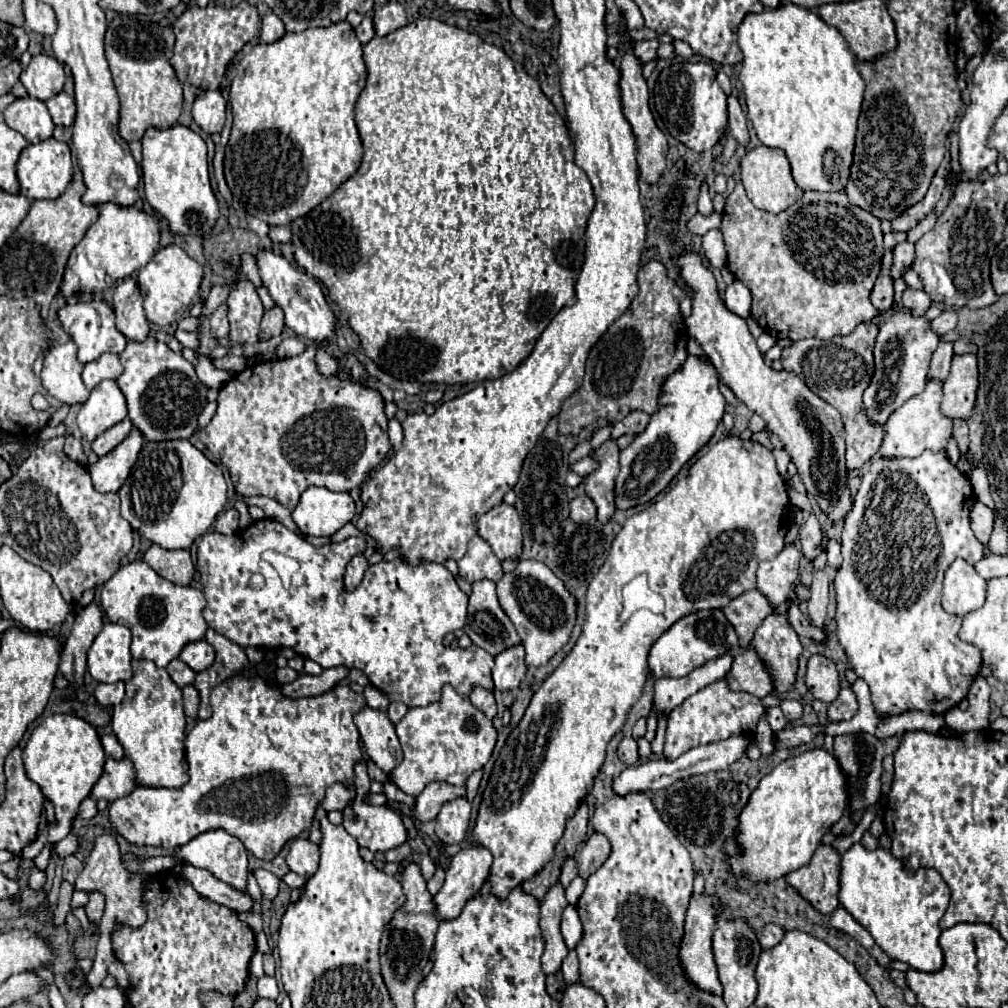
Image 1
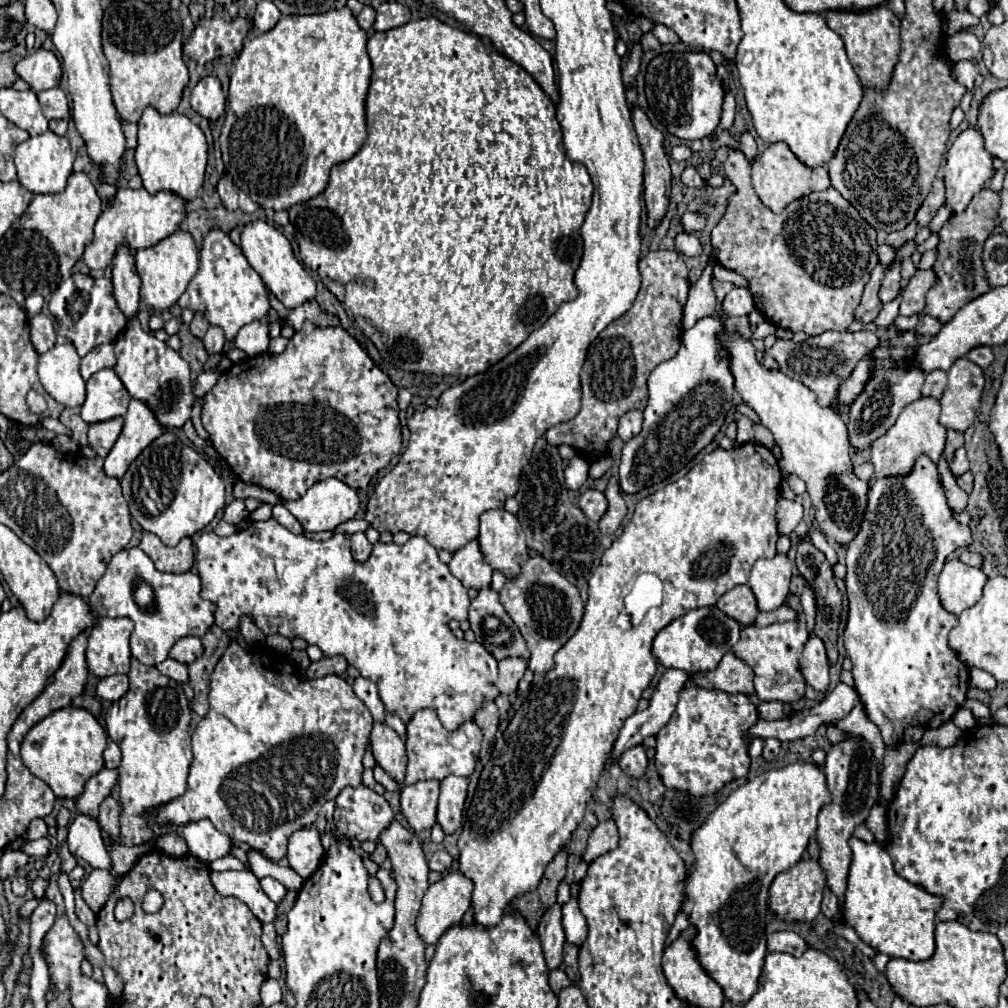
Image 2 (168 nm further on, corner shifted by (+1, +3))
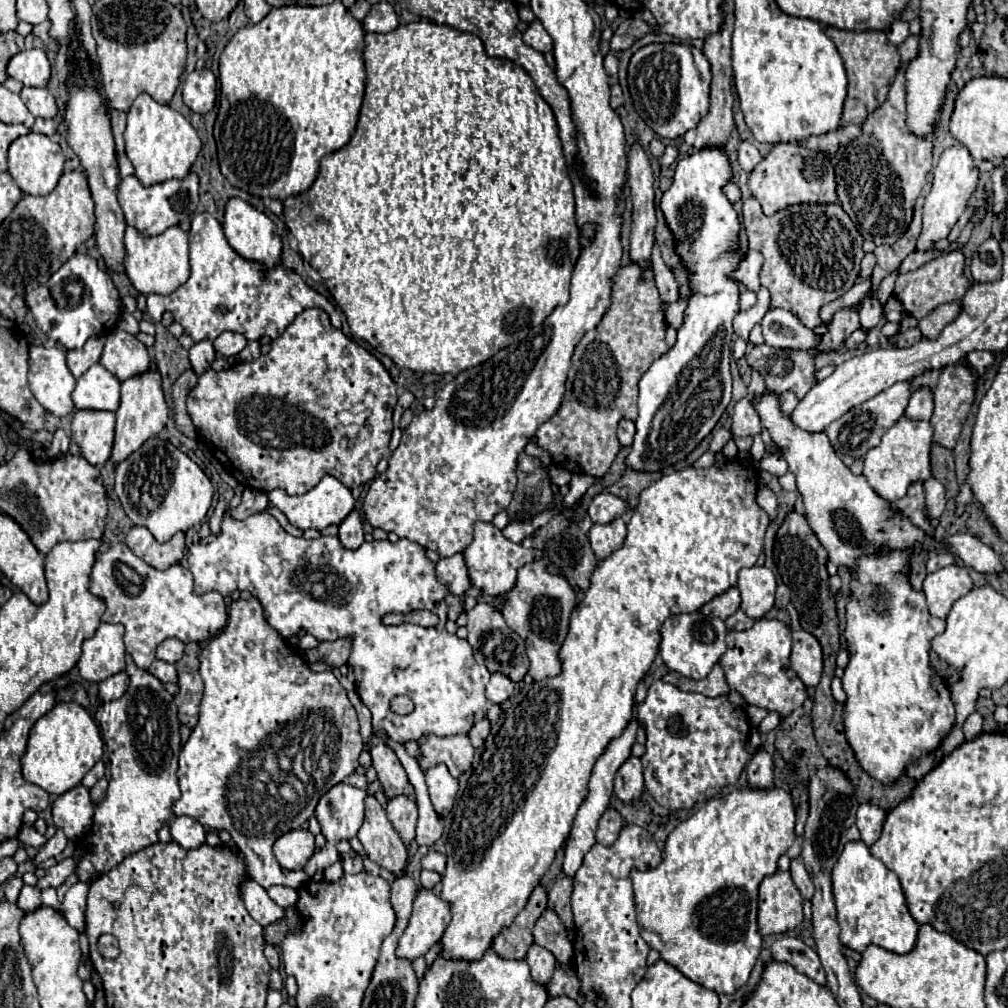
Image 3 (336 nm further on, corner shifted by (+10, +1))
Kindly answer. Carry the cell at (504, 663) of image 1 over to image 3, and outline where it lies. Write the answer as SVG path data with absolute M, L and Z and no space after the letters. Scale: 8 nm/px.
M492 674L488 686L486 686L486 698L492 704L506 702L514 692L514 682L510 678L504 678L504 674Z

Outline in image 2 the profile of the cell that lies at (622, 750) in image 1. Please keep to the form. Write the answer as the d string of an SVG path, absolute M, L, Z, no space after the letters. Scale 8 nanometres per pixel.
M633 746L633 748L625 750L619 758L619 766L627 776L633 776L633 778L643 776L643 772L647 768L647 756L645 756L643 746Z

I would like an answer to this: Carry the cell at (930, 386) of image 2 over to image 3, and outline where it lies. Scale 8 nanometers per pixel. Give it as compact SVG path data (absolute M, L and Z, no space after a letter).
M920 388L912 394L908 408L906 408L906 418L910 420L930 420L932 416L932 392L928 388Z

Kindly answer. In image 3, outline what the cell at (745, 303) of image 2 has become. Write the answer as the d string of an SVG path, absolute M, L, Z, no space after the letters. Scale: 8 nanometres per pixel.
M714 146L702 148L678 160L674 182L660 198L666 226L674 236L676 254L688 270L692 294L676 344L640 380L640 414L632 452L626 460L634 470L654 472L686 458L712 432L730 402L732 320L738 314L740 298L732 272L744 260L744 252L738 248L738 214L724 196L724 186L730 178L728 152Z

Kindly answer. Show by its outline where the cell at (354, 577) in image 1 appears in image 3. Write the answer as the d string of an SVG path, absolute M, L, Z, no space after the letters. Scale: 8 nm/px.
M352 510L344 522L340 524L340 532L338 538L342 542L344 548L348 550L356 550L362 542L364 542L364 532L362 532L362 518L358 510Z

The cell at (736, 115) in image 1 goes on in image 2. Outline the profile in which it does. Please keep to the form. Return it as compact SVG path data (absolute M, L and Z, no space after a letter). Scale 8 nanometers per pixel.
M745 130L739 134L739 150L749 158L753 160L757 156L757 144L755 144L755 138Z

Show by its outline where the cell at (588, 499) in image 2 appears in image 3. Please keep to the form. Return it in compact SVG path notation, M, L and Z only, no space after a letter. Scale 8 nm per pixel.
M600 492L594 496L588 508L588 516L592 518L594 524L610 524L616 518L620 518L628 510L628 502L610 494L610 492Z

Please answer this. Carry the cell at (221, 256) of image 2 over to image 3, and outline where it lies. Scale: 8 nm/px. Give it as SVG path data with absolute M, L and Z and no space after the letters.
M208 212L196 214L188 232L190 238L190 278L172 294L148 294L148 316L160 322L168 310L174 322L182 324L184 334L194 342L216 340L224 330L238 332L246 340L260 340L264 336L279 336L282 330L306 308L324 308L332 324L340 328L340 312L322 294L312 290L300 274L284 268L282 264L264 270L260 262L242 258L226 240L222 224Z

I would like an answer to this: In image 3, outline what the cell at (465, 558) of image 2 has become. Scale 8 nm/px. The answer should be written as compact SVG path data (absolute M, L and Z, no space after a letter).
M454 554L450 558L440 558L436 562L436 578L452 594L464 594L472 586L462 554Z

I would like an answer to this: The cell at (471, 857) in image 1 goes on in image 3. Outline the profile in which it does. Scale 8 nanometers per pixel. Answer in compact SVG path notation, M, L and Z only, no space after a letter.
M422 890L414 900L408 926L396 948L396 956L406 960L424 956L440 940L450 918L450 906L432 890Z

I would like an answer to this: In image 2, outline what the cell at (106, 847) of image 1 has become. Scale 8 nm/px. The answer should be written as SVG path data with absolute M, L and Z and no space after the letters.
M111 796L105 798L103 804L101 804L101 808L99 808L97 822L99 822L99 828L109 834L109 838L111 838L113 844L119 844L121 842L119 840L119 830L121 830L119 828L119 816L121 816L119 804Z

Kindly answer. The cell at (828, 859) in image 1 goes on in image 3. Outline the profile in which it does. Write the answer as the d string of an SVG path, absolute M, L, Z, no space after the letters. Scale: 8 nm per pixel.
M788 872L766 876L758 896L758 932L770 936L794 930L802 922L802 902Z

